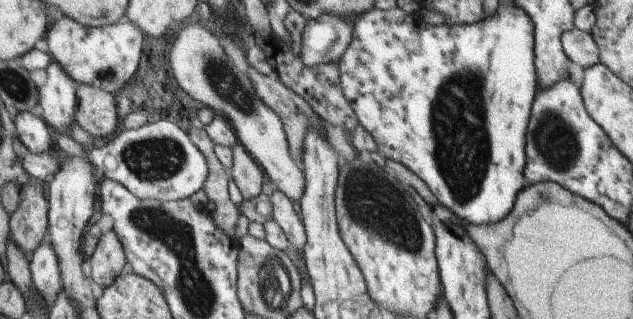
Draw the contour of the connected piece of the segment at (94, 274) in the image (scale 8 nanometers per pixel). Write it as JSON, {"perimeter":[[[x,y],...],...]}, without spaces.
{"perimeter":[[[112,230],[99,237],[88,261],[89,276],[102,289],[111,284],[121,271],[126,269],[123,249]]]}

